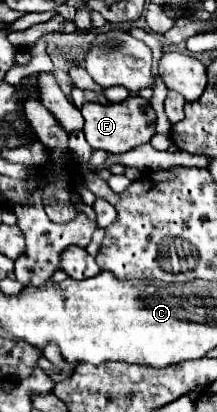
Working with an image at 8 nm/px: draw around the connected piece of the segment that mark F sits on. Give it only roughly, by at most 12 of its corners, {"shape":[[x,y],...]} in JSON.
{"shape":[[141,96],[81,108],[91,148],[123,154],[155,134]]}

